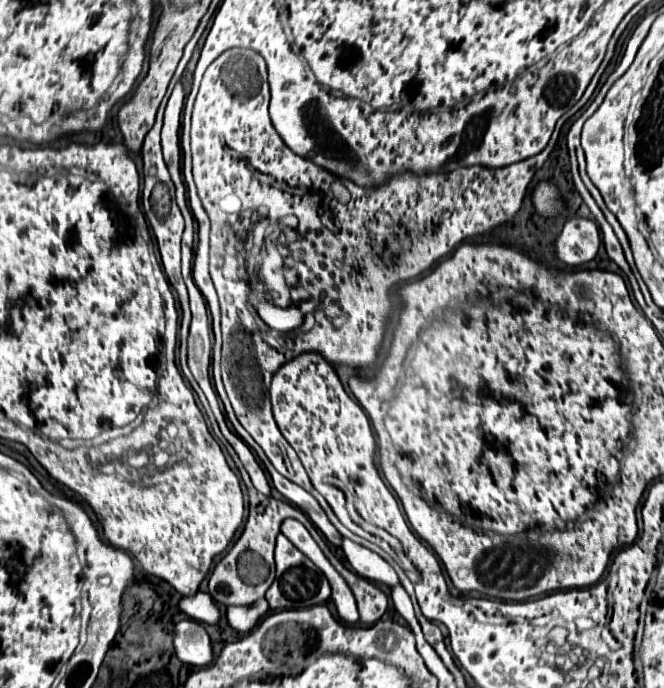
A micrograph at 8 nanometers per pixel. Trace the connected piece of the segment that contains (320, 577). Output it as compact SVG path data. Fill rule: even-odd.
M277 536L277 548L275 548L275 564L277 564L277 576L271 588L267 590L265 598L273 610L285 610L285 608L309 608L317 606L329 600L331 586L325 578L325 574L295 546L283 536Z

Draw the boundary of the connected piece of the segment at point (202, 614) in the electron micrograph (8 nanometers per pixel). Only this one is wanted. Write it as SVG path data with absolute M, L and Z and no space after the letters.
M197 592L193 596L183 596L179 600L179 608L189 618L203 622L203 624L215 624L219 620L219 610L213 604L213 598L205 592Z

